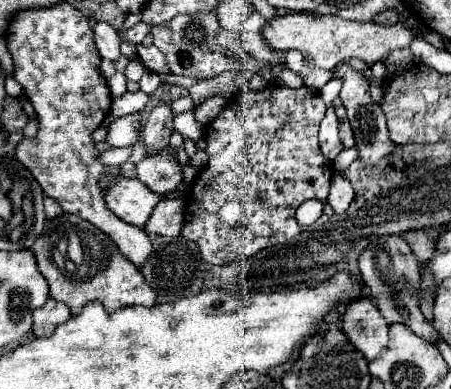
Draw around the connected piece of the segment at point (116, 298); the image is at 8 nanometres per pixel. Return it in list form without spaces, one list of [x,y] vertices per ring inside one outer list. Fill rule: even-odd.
[[[63,213],[55,221],[49,221],[45,225],[43,237],[35,241],[33,253],[37,257],[39,271],[49,281],[49,295],[57,301],[63,301],[69,307],[71,315],[77,315],[89,301],[103,303],[107,313],[115,313],[117,309],[129,305],[155,305],[155,291],[145,283],[143,275],[133,267],[133,263],[121,261],[119,251],[105,251],[105,233],[93,227],[89,221],[83,221],[81,217]],[[73,237],[77,237],[83,243],[81,265],[69,259],[69,241]]]

